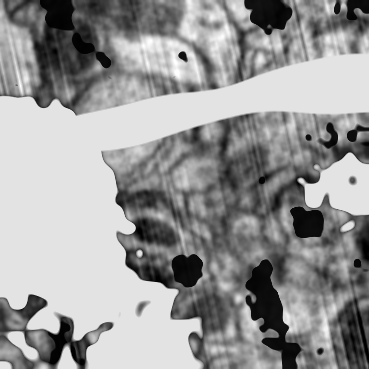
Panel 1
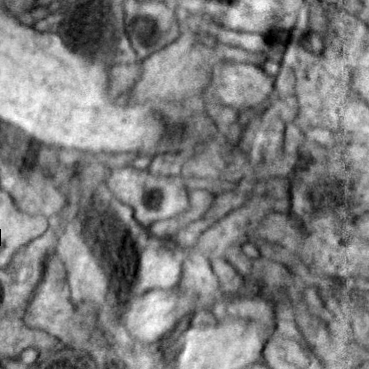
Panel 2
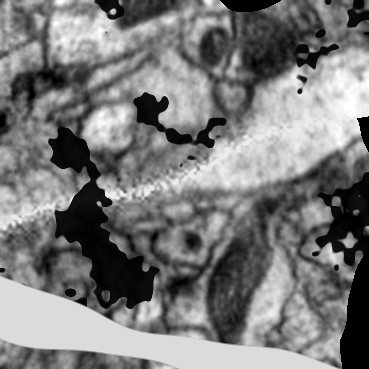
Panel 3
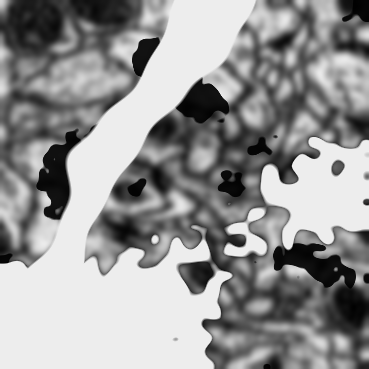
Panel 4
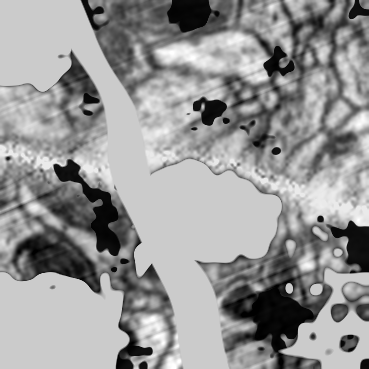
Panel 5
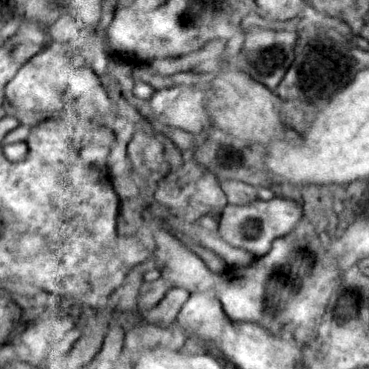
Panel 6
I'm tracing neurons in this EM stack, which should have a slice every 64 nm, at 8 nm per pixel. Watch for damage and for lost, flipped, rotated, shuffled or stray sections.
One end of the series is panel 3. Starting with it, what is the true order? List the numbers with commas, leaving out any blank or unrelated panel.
3, 2, 6, 4, 5, 1

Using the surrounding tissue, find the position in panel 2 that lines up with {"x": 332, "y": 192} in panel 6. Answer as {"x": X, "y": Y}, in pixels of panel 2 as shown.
{"x": 76, "y": 156}

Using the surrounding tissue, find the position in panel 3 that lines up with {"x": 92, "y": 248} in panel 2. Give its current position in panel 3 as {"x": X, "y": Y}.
{"x": 255, "y": 279}

